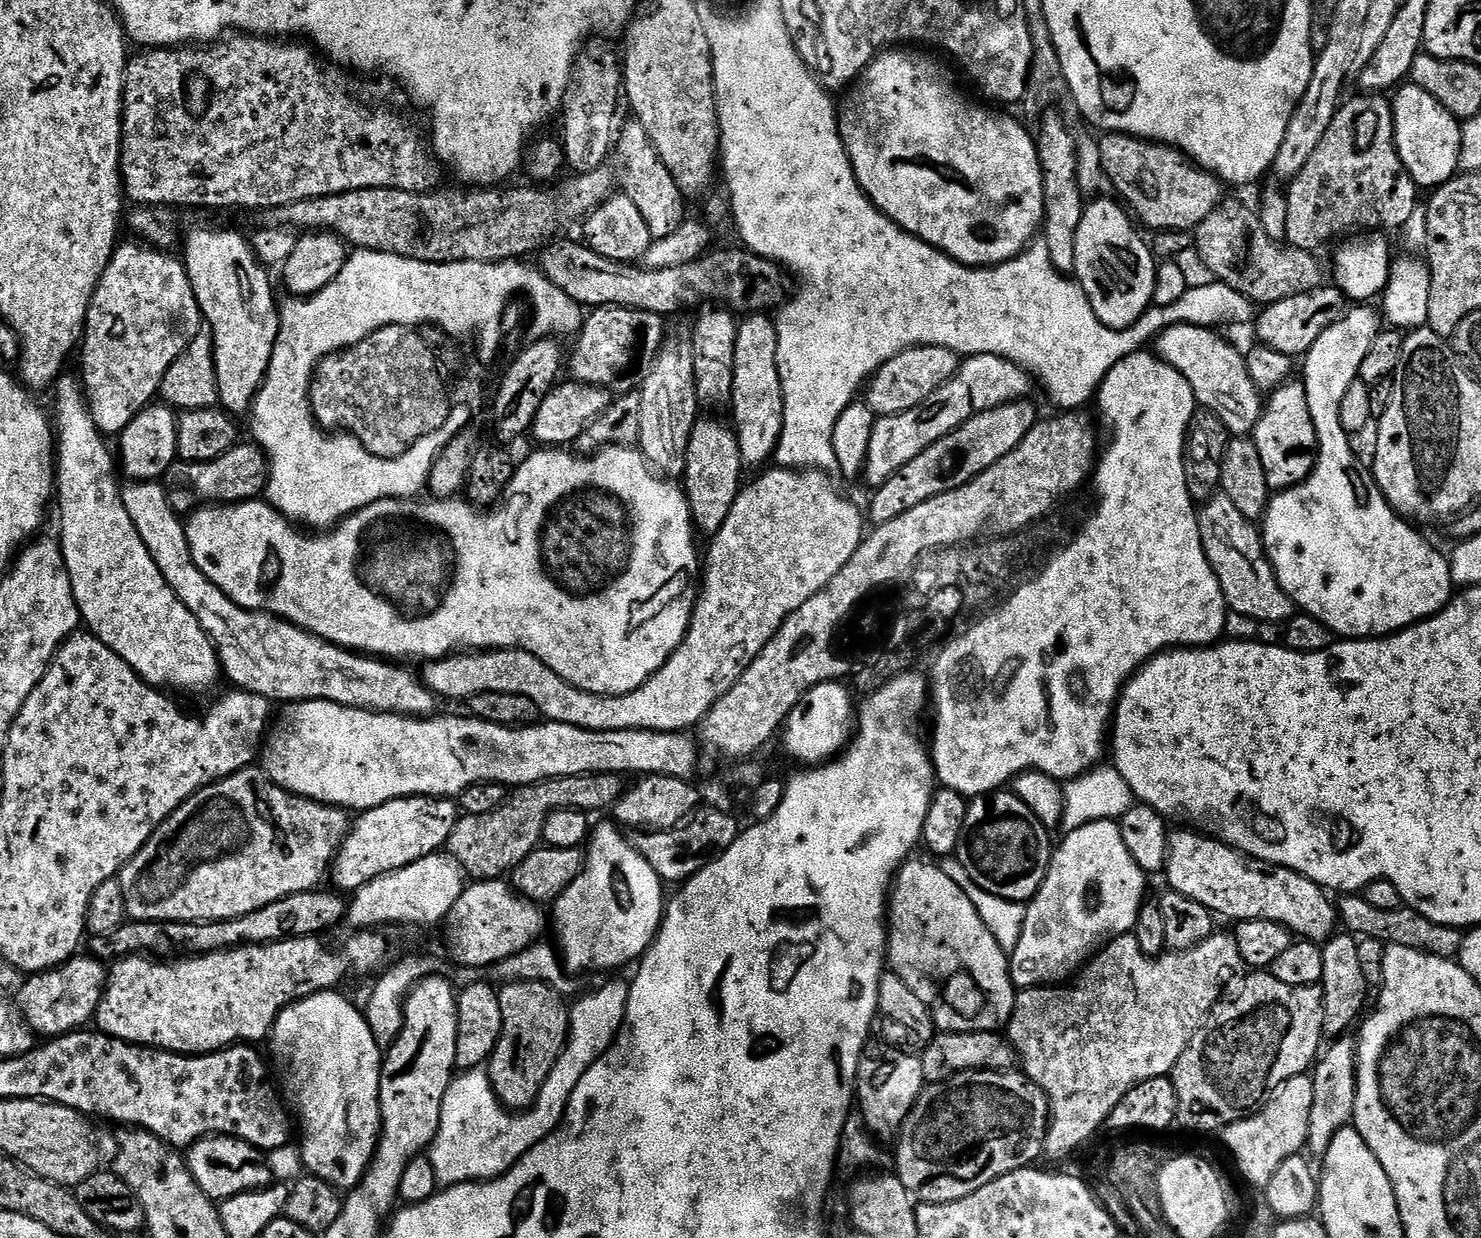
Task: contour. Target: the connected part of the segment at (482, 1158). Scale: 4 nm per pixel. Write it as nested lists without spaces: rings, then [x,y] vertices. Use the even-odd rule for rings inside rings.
[[[612,980],[605,988],[589,996],[581,995],[575,1001],[577,1004],[571,1005],[568,1042],[531,1108],[519,1114],[505,1108],[492,1088],[487,1067],[469,1068],[453,1079],[442,1102],[436,1137],[426,1152],[428,1161],[434,1166],[437,1185],[497,1180],[499,1176],[505,1176],[533,1146],[560,1127],[570,1094],[574,1094],[574,1086],[578,1086],[582,1074],[586,1074],[592,1063],[611,1046],[624,1024],[628,989],[625,981],[623,984],[620,980]]]

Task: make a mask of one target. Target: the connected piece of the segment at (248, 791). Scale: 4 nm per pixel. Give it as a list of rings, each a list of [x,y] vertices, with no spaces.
[[[249,766],[240,772],[230,774],[226,778],[200,788],[178,810],[174,810],[164,821],[152,831],[152,837],[144,843],[142,850],[129,864],[122,869],[120,885],[124,891],[124,901],[128,907],[128,915],[133,921],[143,922],[207,922],[210,920],[229,920],[242,918],[242,914],[254,914],[254,910],[262,910],[262,906],[270,906],[270,902],[278,902],[278,898],[286,898],[290,894],[311,892],[317,887],[320,879],[329,875],[332,862],[340,845],[348,837],[350,816],[343,808],[334,804],[319,804],[317,800],[308,800],[304,796],[293,796],[280,788],[259,767]]]

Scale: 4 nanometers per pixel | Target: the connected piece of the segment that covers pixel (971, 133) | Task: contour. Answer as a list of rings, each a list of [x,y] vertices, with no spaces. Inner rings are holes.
[[[896,46],[891,50],[885,50],[880,55],[874,57],[874,59],[868,63],[868,67],[856,77],[854,83],[847,89],[848,97],[844,100],[844,108],[839,109],[838,119],[840,122],[840,137],[844,143],[844,149],[848,152],[848,157],[852,163],[852,169],[854,174],[858,178],[860,188],[872,199],[872,205],[879,210],[882,214],[889,216],[895,224],[897,224],[902,230],[906,230],[912,236],[916,236],[922,242],[926,242],[930,246],[940,249],[945,252],[950,258],[954,258],[959,264],[966,264],[970,268],[991,268],[994,264],[1005,264],[1008,260],[1013,260],[1016,256],[1020,255],[1029,244],[1033,243],[1037,239],[1038,233],[1041,231],[1044,223],[1044,186],[1043,186],[1043,166],[1040,165],[1039,150],[1037,148],[1037,141],[1034,139],[1033,133],[1028,133],[1018,121],[1012,116],[1007,116],[1007,111],[996,110],[1000,112],[991,112],[988,108],[983,108],[980,104],[975,104],[972,100],[967,100],[966,97],[960,93],[958,85],[952,81],[952,76],[935,60],[932,56],[927,56],[927,51],[924,50],[909,50],[904,46]]]

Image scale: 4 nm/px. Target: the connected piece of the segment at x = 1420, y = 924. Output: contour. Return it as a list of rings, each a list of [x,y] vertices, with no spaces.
[[[1344,894],[1338,900],[1338,920],[1344,924],[1349,933],[1369,941],[1380,941],[1385,946],[1397,944],[1406,946],[1410,950],[1425,952],[1427,956],[1437,956],[1443,960],[1451,960],[1459,957],[1460,947],[1464,941],[1461,929],[1442,926],[1438,922],[1430,922],[1422,914],[1418,914],[1413,908],[1401,906],[1398,910],[1378,910],[1370,906],[1370,902],[1364,900],[1360,894]]]

